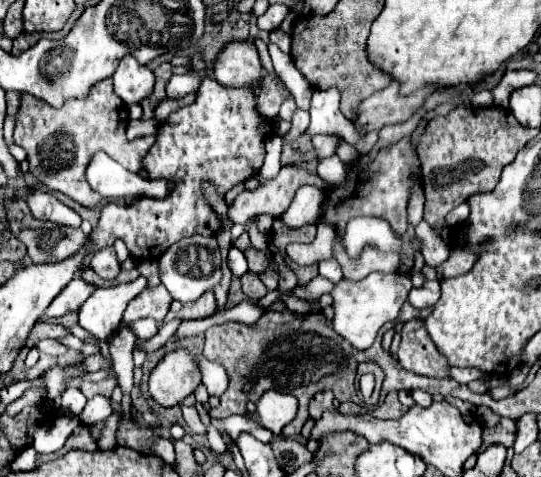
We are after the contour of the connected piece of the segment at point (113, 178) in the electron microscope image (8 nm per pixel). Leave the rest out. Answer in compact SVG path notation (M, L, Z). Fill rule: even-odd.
M96 152L86 168L86 180L102 198L164 198L170 192L166 180L148 180L120 166L106 152Z

